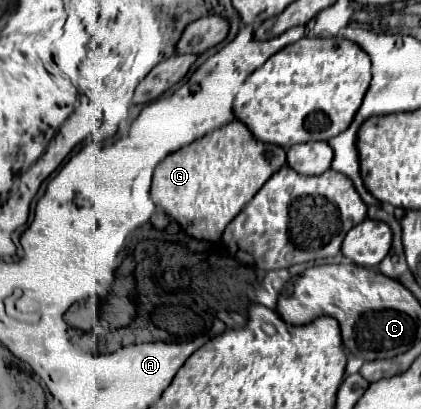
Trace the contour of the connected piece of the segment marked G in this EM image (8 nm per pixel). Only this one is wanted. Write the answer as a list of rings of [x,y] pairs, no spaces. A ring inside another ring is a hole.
[[[231,121],[203,139],[167,155],[153,173],[151,199],[177,221],[185,235],[217,241],[229,221],[253,199],[265,181],[285,165],[285,149],[255,141],[241,121]]]

